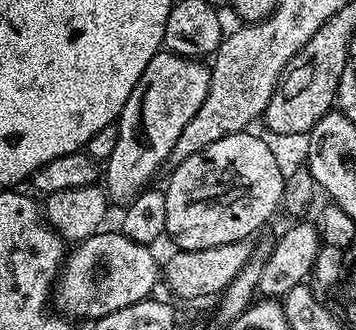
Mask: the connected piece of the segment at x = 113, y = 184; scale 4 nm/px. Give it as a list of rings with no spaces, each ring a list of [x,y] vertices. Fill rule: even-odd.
[[[161,49],[148,61],[146,68],[140,71],[138,84],[126,95],[124,107],[118,112],[118,145],[110,152],[106,163],[106,189],[108,200],[113,207],[123,208],[133,202],[136,197],[149,189],[152,177],[167,163],[174,144],[178,144],[178,136],[182,136],[182,128],[194,120],[194,112],[202,108],[202,100],[206,100],[206,92],[210,88],[211,69],[203,61],[195,58],[183,58]]]

